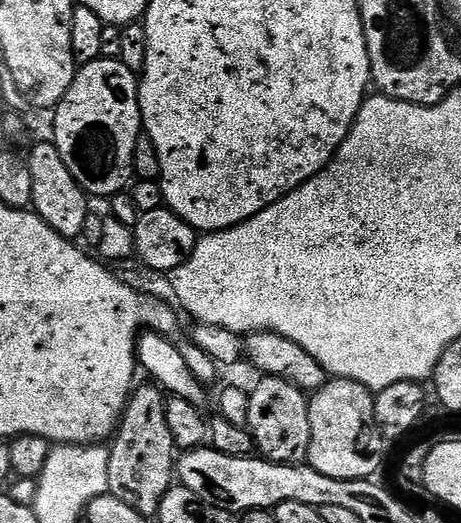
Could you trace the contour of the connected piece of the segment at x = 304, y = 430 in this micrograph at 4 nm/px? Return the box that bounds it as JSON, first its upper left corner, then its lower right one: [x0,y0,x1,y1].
[247,376,311,466]

